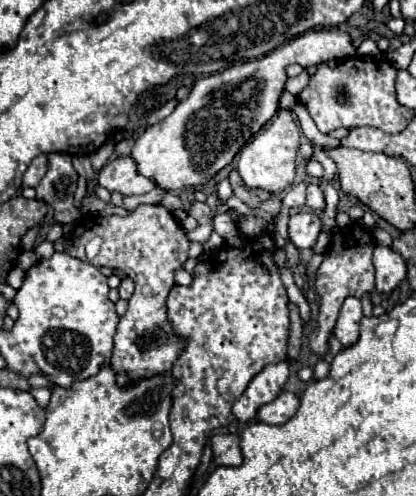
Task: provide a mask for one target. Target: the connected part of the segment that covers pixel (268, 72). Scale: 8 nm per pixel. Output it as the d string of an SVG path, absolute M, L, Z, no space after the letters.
M308 30L288 40L270 54L254 62L242 62L222 72L198 80L186 100L174 108L162 122L144 130L132 148L138 170L156 178L158 188L178 190L206 184L278 110L278 98L286 84L286 66L318 66L328 60L354 56L356 48L348 32L342 30Z

